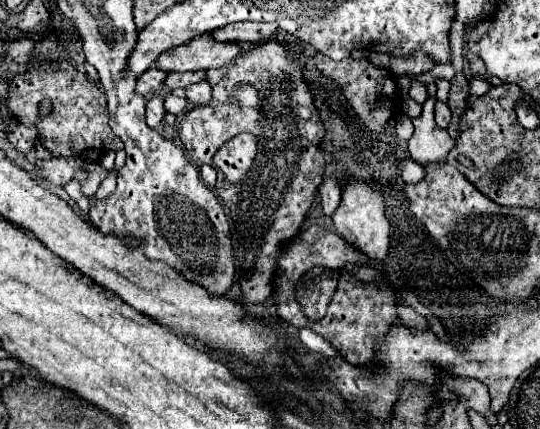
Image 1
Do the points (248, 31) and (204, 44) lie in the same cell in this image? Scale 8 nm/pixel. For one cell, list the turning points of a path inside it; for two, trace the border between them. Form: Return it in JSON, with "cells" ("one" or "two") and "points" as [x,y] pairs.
{"cells":"two","points":[[212,34],[213,38],[216,41],[232,42],[242,46]]}

